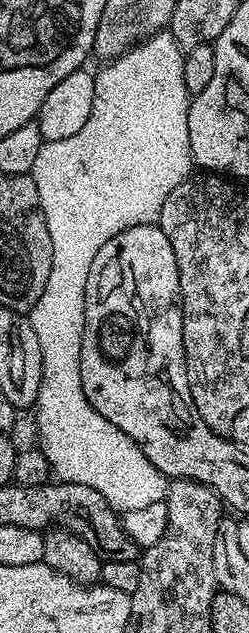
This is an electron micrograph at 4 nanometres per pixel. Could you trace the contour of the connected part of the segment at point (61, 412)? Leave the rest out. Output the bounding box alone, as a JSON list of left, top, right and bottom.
[28,29,192,512]

